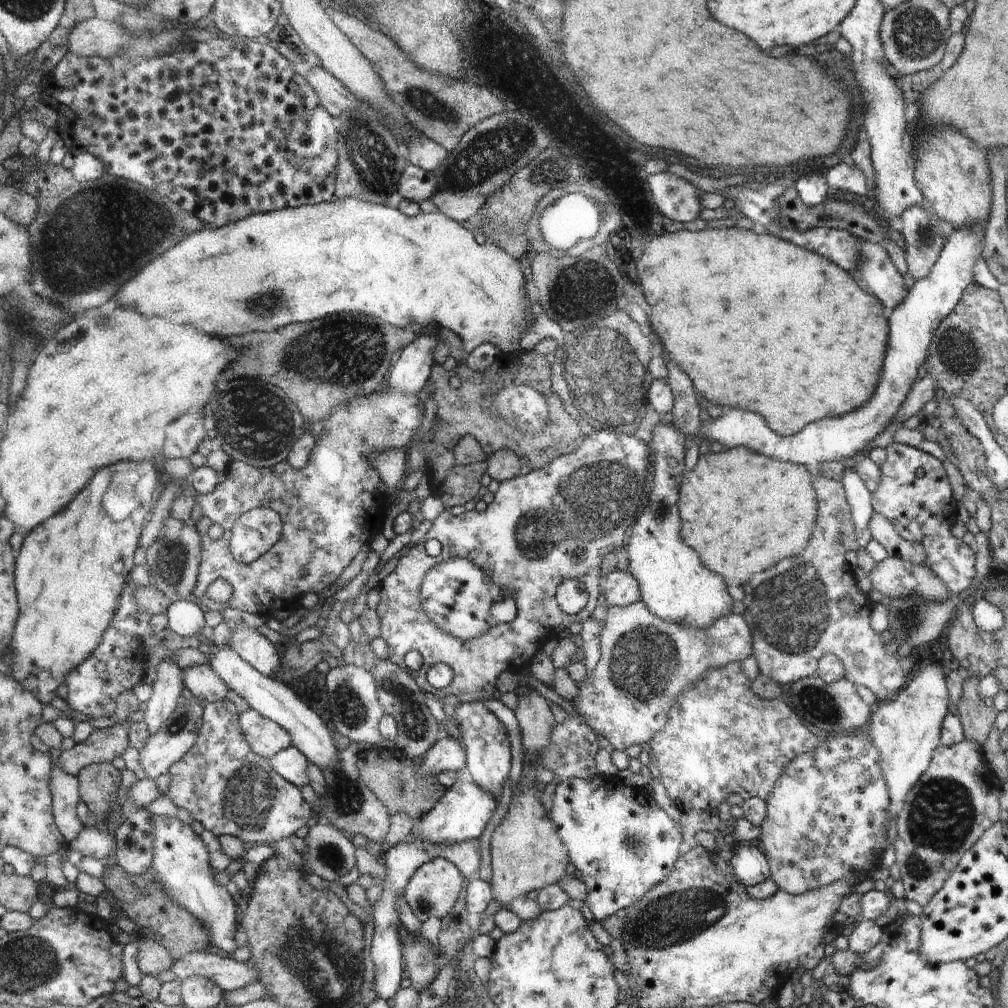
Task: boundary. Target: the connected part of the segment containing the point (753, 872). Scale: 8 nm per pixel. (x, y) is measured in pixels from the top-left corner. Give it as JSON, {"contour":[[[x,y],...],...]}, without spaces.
{"contour":[[[738,846],[731,860],[734,869],[735,879],[745,887],[766,882],[770,876],[768,862],[764,854],[756,846]]]}

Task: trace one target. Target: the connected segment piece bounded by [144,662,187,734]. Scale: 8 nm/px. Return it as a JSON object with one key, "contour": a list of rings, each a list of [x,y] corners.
{"contour":[[[162,662],[159,666],[158,679],[154,683],[154,696],[144,705],[145,721],[148,722],[152,734],[168,722],[178,708],[180,696],[184,692],[185,676],[182,668],[174,662]]]}

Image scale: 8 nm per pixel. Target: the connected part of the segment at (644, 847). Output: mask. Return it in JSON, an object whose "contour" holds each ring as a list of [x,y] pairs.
{"contour":[[[596,774],[592,779],[564,779],[554,790],[550,809],[559,836],[567,845],[570,860],[587,888],[585,904],[594,914],[594,920],[602,922],[619,910],[638,903],[652,887],[662,883],[675,870],[675,863],[682,842],[680,826],[654,802],[646,787],[626,786],[618,776]]]}

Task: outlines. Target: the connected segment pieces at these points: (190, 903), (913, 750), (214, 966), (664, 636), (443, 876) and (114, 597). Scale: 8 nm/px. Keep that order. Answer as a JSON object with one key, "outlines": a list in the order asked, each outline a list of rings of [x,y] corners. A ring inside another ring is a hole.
{"outlines":[[[[154,815],[154,866],[157,880],[169,896],[202,918],[212,934],[212,942],[226,952],[234,952],[236,934],[236,906],[226,886],[216,880],[216,870],[210,866],[210,850],[200,834],[178,817]]],[[[941,661],[928,666],[922,665],[920,672],[912,677],[908,686],[894,698],[877,701],[875,704],[876,712],[872,713],[870,730],[867,734],[872,737],[872,744],[879,748],[883,771],[886,773],[887,785],[891,793],[888,823],[894,824],[899,819],[907,796],[926,774],[940,745],[942,721],[949,713],[948,704],[950,704],[950,689],[945,670]]],[[[188,954],[176,961],[171,970],[183,983],[186,978],[192,976],[208,976],[216,980],[227,992],[234,992],[240,988],[246,988],[250,982],[258,978],[258,972],[254,966],[248,966],[247,962],[238,962],[234,958],[226,958],[220,954]]],[[[640,600],[625,607],[609,607],[602,624],[599,661],[594,670],[578,684],[579,693],[572,705],[599,736],[604,736],[610,742],[610,749],[616,751],[624,751],[633,744],[650,743],[668,722],[668,712],[674,706],[676,696],[688,684],[703,679],[707,670],[712,668],[741,663],[754,650],[750,626],[743,615],[734,613],[716,620],[706,630],[700,630],[662,620]]],[[[438,857],[430,862],[425,862],[416,872],[413,872],[408,884],[406,884],[404,898],[420,922],[426,922],[428,918],[441,919],[448,916],[454,902],[460,896],[460,890],[462,890],[462,878],[460,878],[458,869],[451,861]]],[[[119,462],[102,468],[90,486],[72,502],[72,508],[36,528],[36,532],[26,538],[26,544],[17,556],[16,578],[22,616],[16,624],[16,638],[12,640],[11,650],[16,650],[22,658],[19,665],[12,662],[11,653],[6,659],[14,677],[45,705],[52,704],[52,700],[58,697],[58,688],[67,684],[68,676],[95,654],[122,606],[129,577],[137,567],[134,556],[142,546],[144,528],[148,528],[154,516],[154,492],[157,492],[158,482],[162,482],[156,463]],[[116,496],[120,496],[120,504],[124,504],[128,512],[116,512]]]]}

